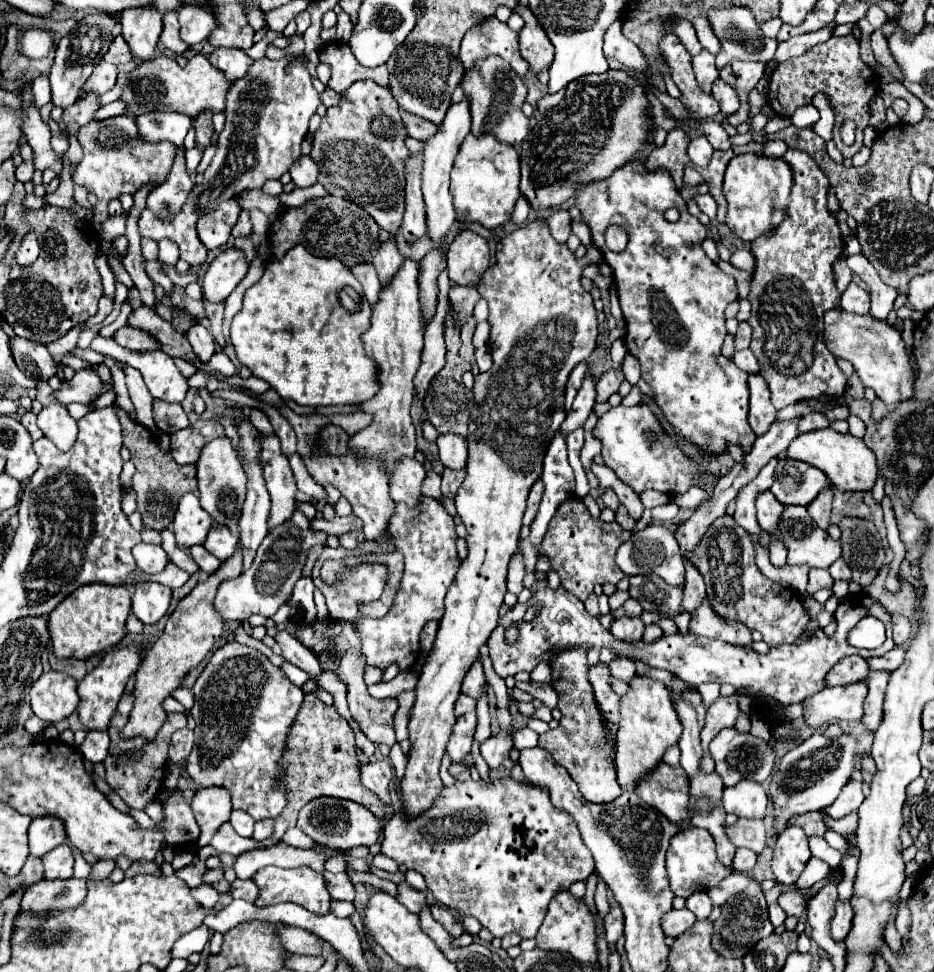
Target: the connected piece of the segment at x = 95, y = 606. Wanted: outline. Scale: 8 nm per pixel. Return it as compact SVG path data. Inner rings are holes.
M91 582L91 586L79 586L79 590L71 592L55 610L49 614L49 638L53 646L53 654L57 658L89 658L101 650L113 648L125 636L125 620L131 612L131 592L127 586L103 586L101 582Z

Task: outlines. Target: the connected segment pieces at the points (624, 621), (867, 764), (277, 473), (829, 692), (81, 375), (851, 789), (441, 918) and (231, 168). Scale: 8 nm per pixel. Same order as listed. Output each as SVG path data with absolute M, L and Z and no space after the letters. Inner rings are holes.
M623 616L623 618L615 618L611 622L611 634L619 640L625 640L625 642L637 642L641 640L643 636L643 630L645 630L645 624L641 620L641 616L637 618L629 618L629 616Z
M869 752L861 754L861 774L863 774L863 780L865 780L867 784L871 782L873 774L875 774L875 762L873 762L873 758L871 758Z
M261 436L261 464L265 472L265 484L271 494L271 512L267 518L269 530L287 522L295 512L295 478L289 468L287 456L281 452L277 436Z
M865 682L825 688L801 702L803 720L813 730L839 720L861 720L865 696L867 696Z
M85 368L85 370L75 372L75 376L73 376L71 380L63 382L61 388L53 392L53 396L55 396L55 400L57 400L59 404L63 404L63 406L67 406L67 404L71 404L71 402L89 404L93 398L97 398L99 394L105 394L105 392L109 392L109 390L113 390L111 384L105 386L93 370Z
M851 780L847 786L843 786L843 790L841 790L837 802L831 804L831 806L827 806L823 812L825 812L827 816L831 816L831 818L843 818L845 814L855 812L855 810L861 806L863 798L865 798L865 796L863 796L863 792L861 792L861 782Z
M435 904L435 906L431 906L431 914L433 914L433 918L435 918L449 934L453 934L453 938L459 938L459 936L463 934L461 922L459 922L447 908Z
M291 54L281 60L255 60L247 76L235 80L227 92L225 128L219 134L217 152L205 170L203 182L193 186L187 202L175 218L155 218L155 214L145 208L139 214L139 234L151 240L169 238L177 242L181 258L191 266L201 266L207 258L207 248L201 244L195 230L195 222L203 214L199 202L223 202L235 198L243 190L261 188L267 180L281 178L301 156L301 142L307 136L309 120L319 104L319 92L313 88L309 72L299 56ZM287 66L293 68L285 70Z

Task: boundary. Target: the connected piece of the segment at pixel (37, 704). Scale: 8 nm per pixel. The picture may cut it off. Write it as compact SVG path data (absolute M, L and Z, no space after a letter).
M63 672L41 674L31 686L31 708L45 722L59 722L69 718L79 706L77 682Z

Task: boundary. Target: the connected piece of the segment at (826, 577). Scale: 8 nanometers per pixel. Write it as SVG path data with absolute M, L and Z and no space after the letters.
M811 570L809 572L809 586L807 586L807 594L815 594L821 588L831 588L833 586L833 578L827 570Z

